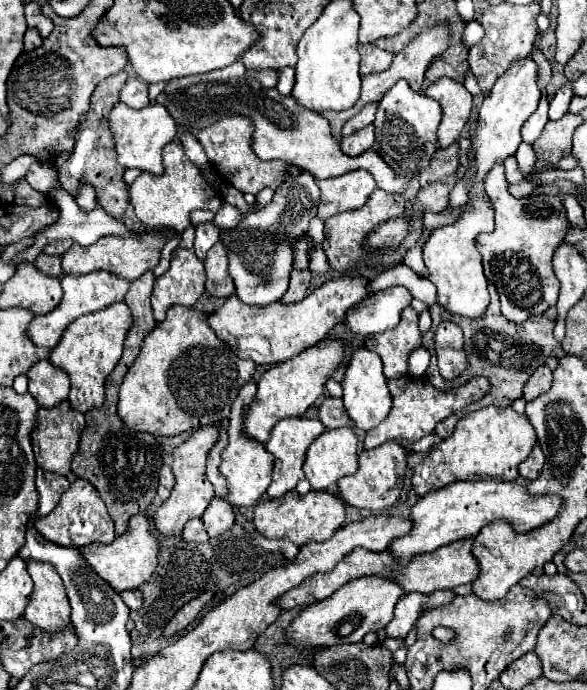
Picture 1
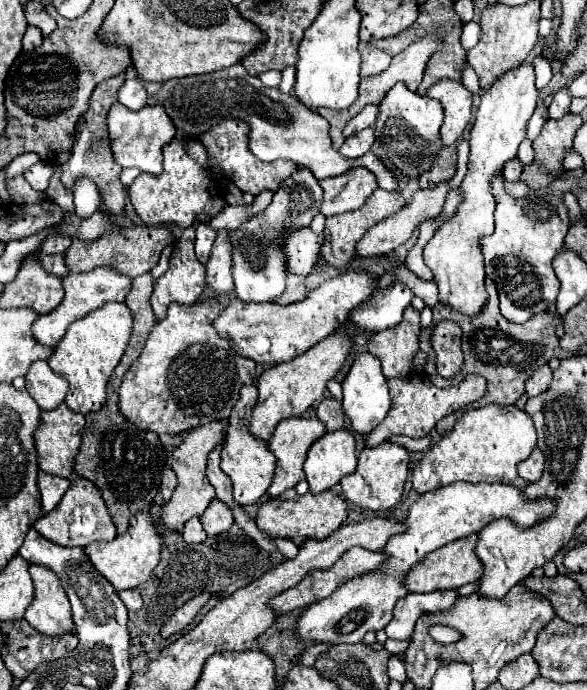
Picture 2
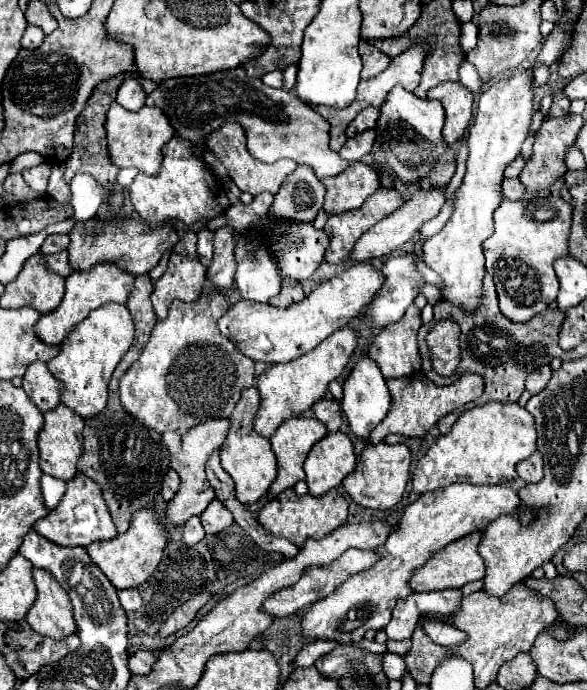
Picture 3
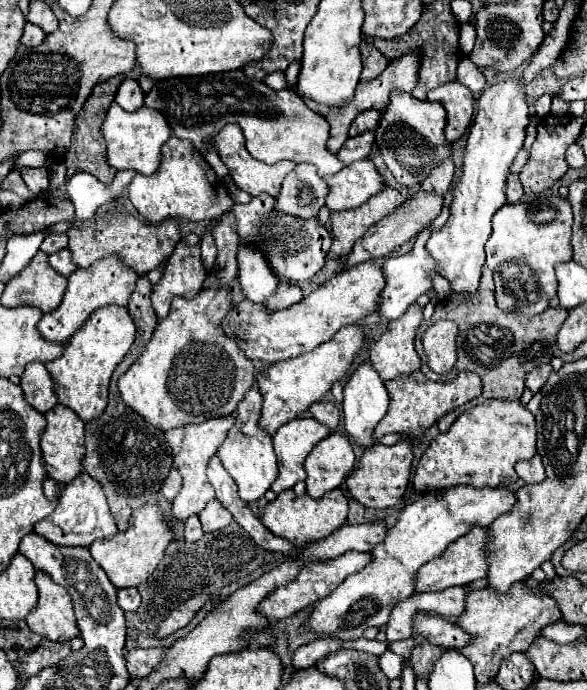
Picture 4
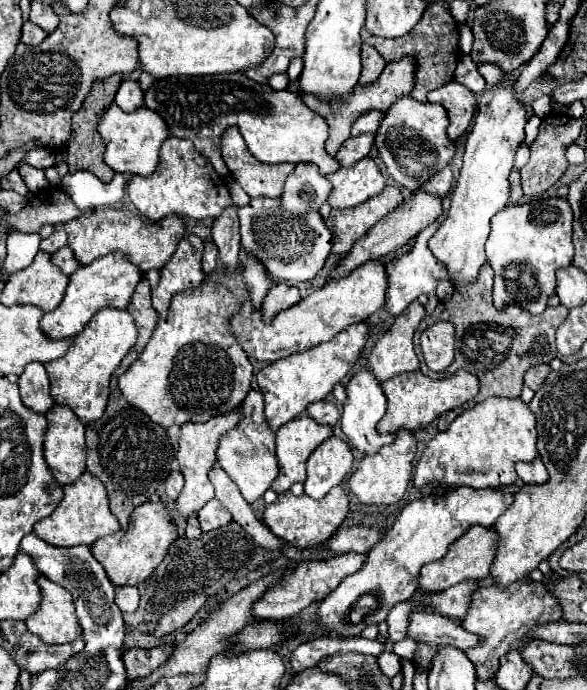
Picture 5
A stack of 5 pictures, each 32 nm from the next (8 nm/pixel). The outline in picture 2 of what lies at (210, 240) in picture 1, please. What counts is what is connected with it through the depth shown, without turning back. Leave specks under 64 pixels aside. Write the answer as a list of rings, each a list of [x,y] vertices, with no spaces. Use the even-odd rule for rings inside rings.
[[[210,224],[196,226],[196,256],[202,264],[206,264],[214,240],[216,240],[216,230]]]

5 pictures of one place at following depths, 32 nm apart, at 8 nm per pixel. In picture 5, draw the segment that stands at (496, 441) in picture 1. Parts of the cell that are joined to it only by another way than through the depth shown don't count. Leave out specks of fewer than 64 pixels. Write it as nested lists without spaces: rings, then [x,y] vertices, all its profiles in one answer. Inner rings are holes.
[[[488,398],[472,410],[464,410],[446,432],[438,432],[420,456],[414,472],[414,486],[460,484],[472,488],[504,488],[516,482],[514,464],[534,460],[536,418],[520,398]]]

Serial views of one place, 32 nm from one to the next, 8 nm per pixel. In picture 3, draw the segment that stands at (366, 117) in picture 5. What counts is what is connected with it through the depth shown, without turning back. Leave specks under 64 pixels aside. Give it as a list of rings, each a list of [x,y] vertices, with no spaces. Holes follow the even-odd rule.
[[[374,106],[364,108],[364,110],[348,124],[346,136],[354,136],[354,134],[358,134],[358,132],[362,132],[362,130],[374,128],[374,126],[376,126],[376,116],[378,116],[378,114],[380,114],[380,110],[374,108]]]

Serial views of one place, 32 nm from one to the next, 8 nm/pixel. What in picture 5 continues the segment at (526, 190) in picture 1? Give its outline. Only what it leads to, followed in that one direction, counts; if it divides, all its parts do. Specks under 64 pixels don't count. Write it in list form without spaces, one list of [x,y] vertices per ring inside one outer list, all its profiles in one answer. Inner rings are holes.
[[[512,172],[510,174],[510,202],[508,204],[518,204],[522,198],[522,186],[520,186],[520,174]]]

